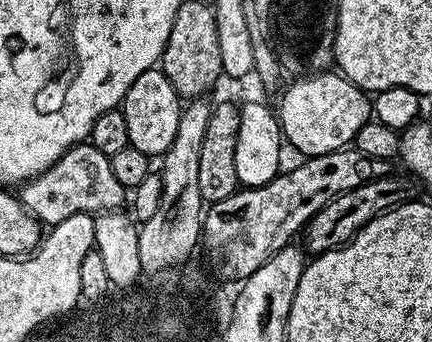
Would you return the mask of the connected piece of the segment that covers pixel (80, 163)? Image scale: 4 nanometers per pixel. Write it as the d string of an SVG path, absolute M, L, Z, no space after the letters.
M79 144L66 150L56 164L48 167L43 174L31 178L21 190L23 205L47 227L60 224L60 220L68 220L68 216L119 209L123 205L121 202L128 198L126 187L112 173L110 157L89 144Z

